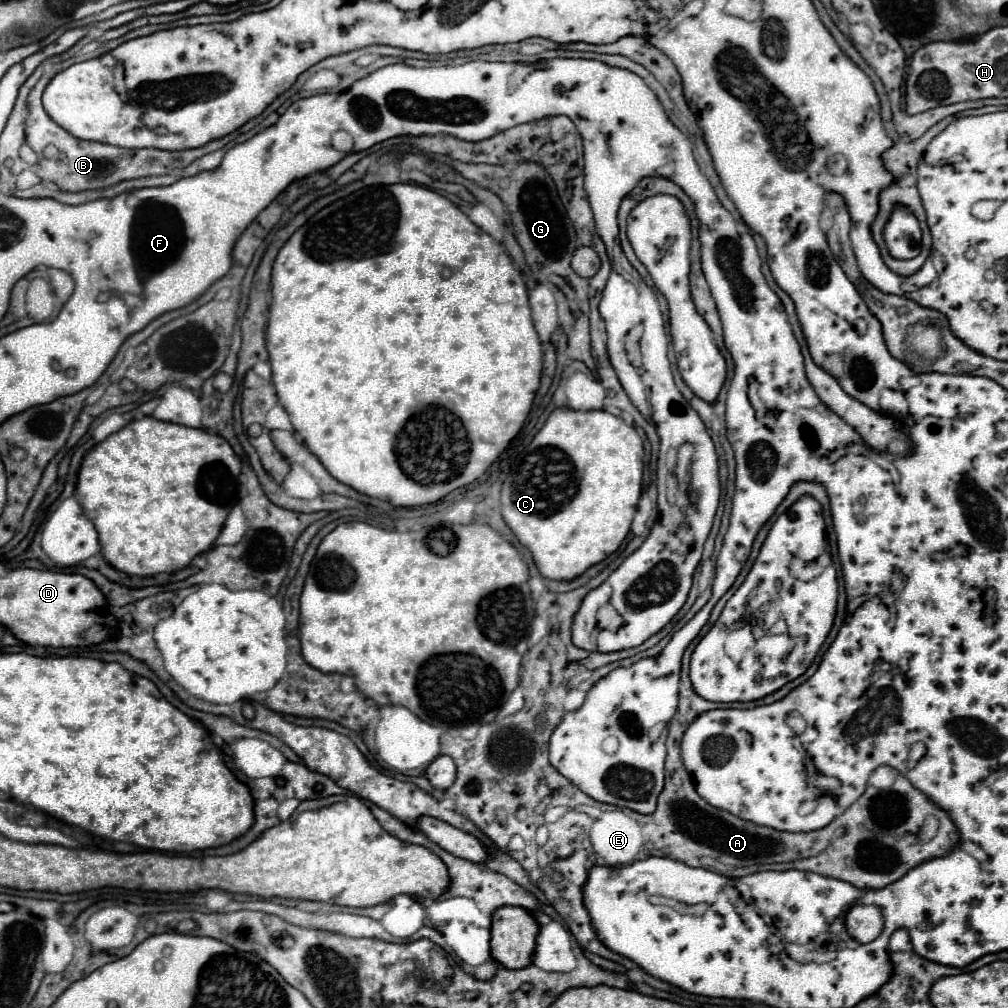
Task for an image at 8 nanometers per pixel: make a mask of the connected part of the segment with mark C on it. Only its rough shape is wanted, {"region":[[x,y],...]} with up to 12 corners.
{"region":[[560,407],[500,497],[542,577],[622,545],[644,447]]}

